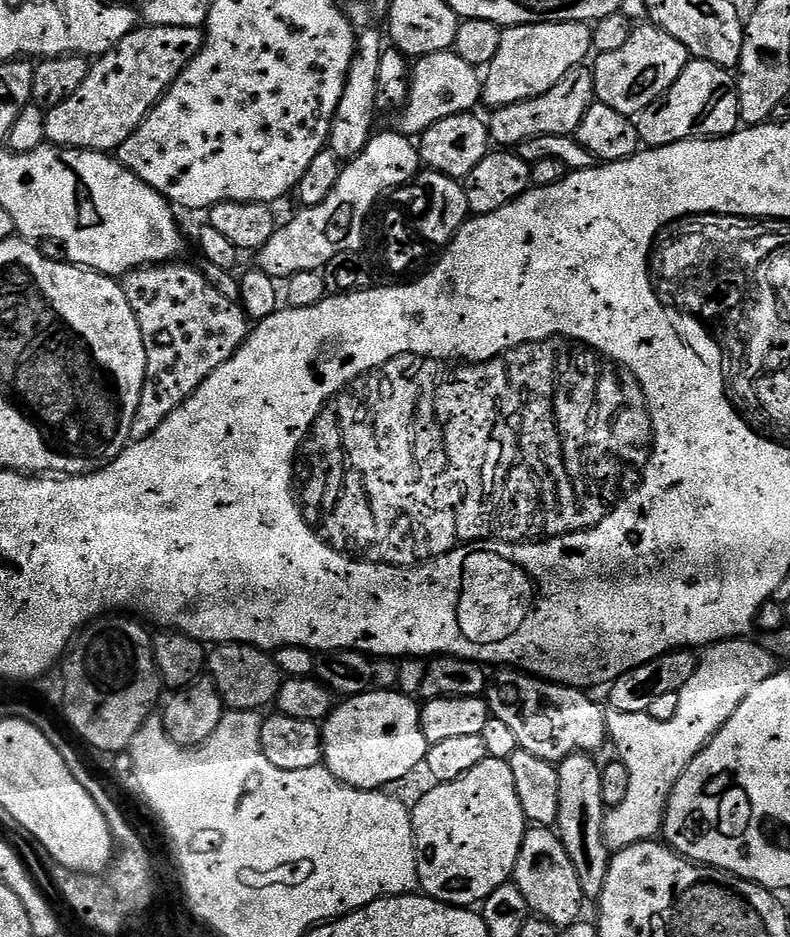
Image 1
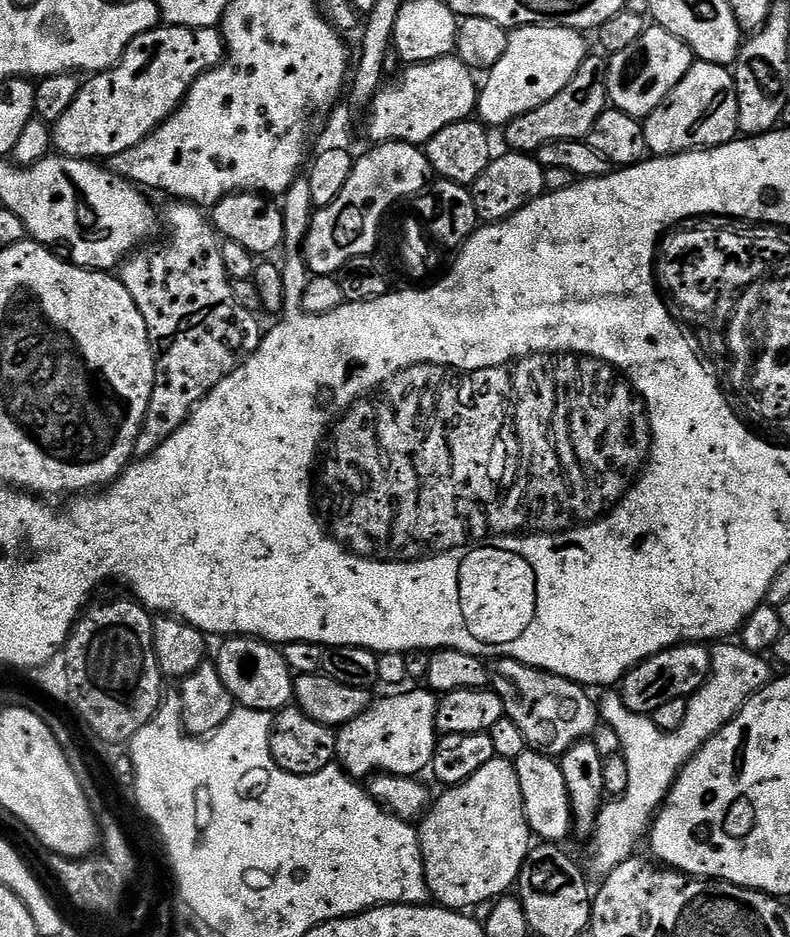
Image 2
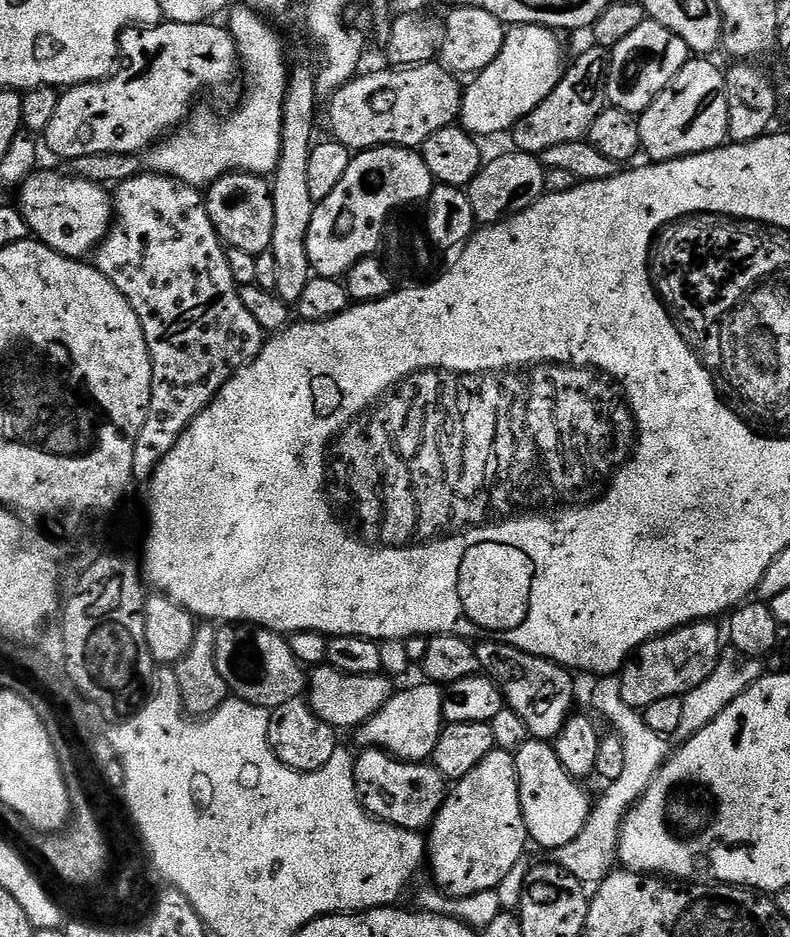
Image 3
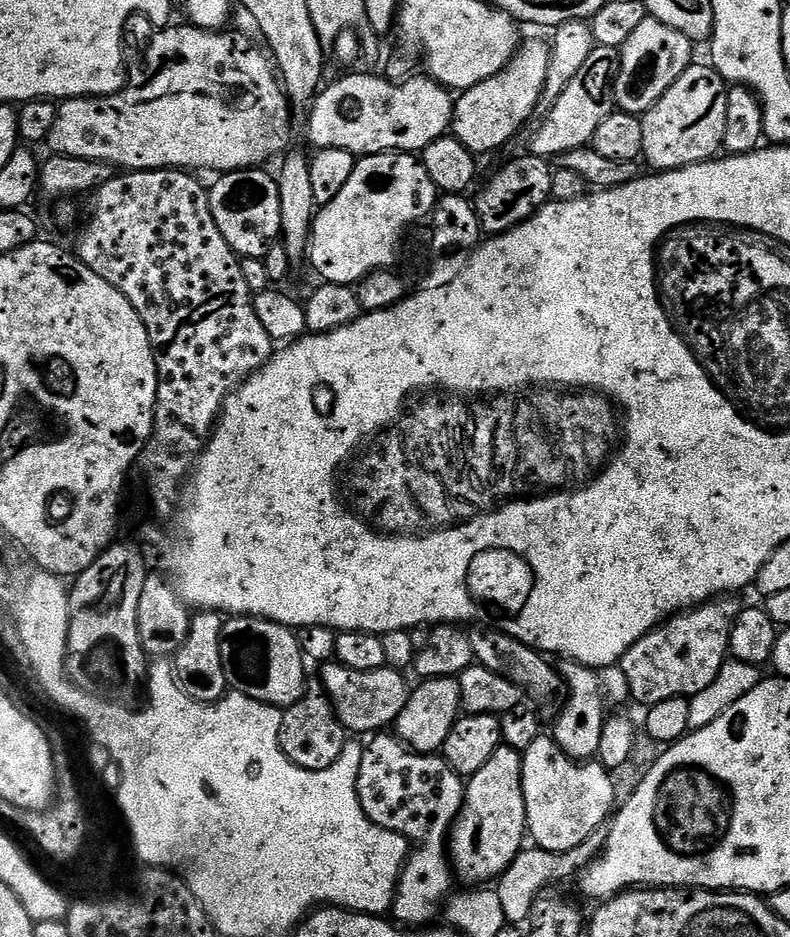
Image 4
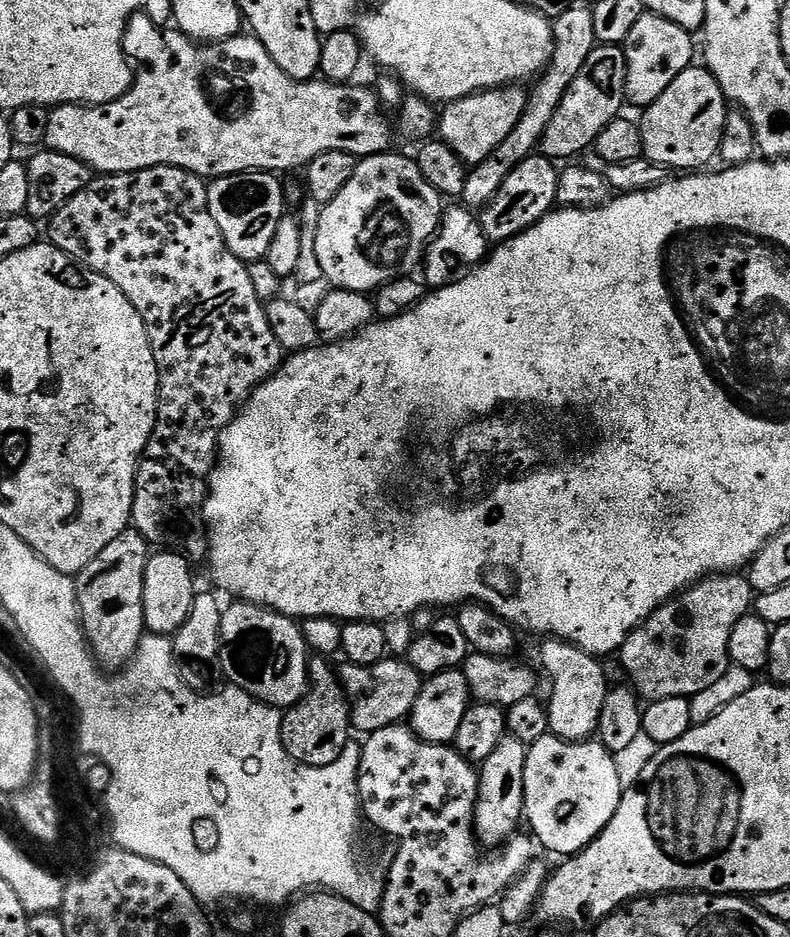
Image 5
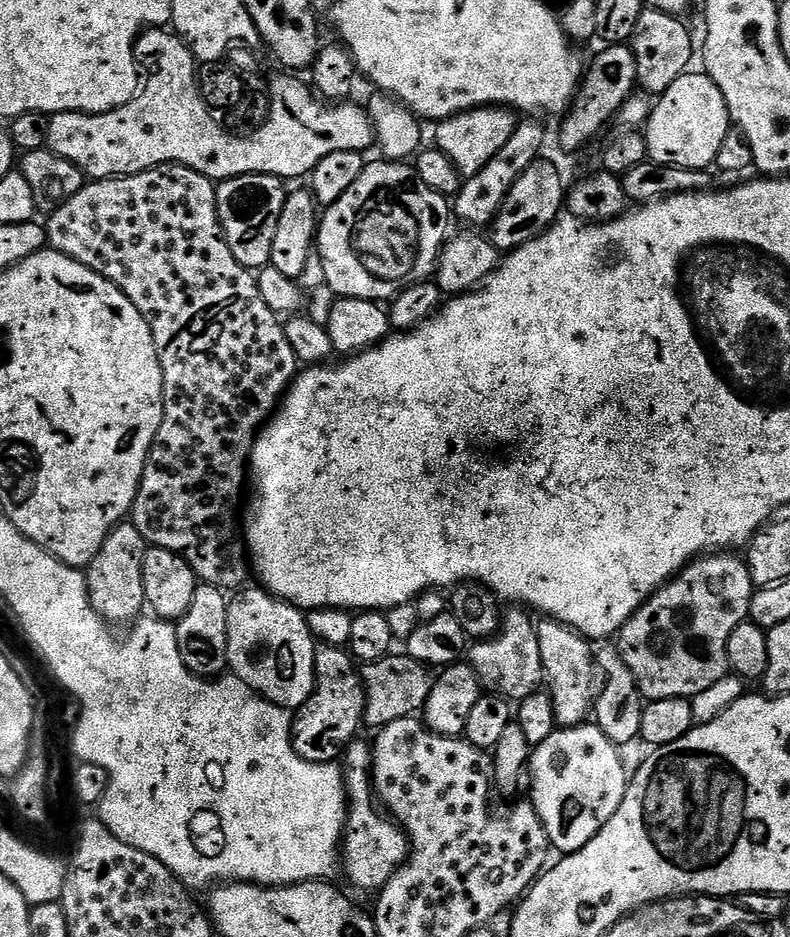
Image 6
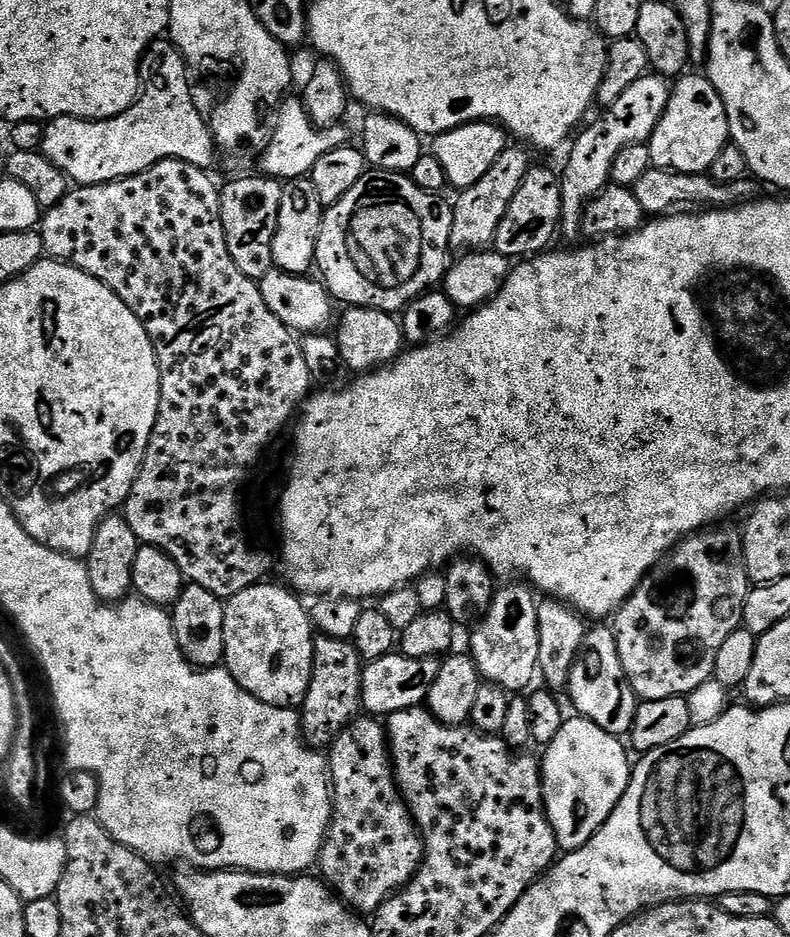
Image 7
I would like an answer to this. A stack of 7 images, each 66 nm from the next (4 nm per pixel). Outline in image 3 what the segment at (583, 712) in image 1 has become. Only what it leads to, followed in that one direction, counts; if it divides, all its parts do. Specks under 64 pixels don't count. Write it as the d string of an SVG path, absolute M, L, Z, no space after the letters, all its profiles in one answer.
M480 642L476 644L476 653L481 669L500 688L507 707L512 708L522 722L526 722L529 737L545 742L555 741L574 712L572 703L576 700L576 688L572 685L573 673L553 660L526 654L509 644Z

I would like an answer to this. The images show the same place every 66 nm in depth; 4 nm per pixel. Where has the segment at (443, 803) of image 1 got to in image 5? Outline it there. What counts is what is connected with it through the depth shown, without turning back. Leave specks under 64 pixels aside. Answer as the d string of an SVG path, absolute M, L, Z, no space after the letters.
M507 735L502 738L502 742L498 742L498 750L494 750L494 754L490 754L490 758L486 758L479 769L480 793L476 799L475 835L485 849L495 844L507 845L519 829L516 827L522 824L527 757L525 744Z

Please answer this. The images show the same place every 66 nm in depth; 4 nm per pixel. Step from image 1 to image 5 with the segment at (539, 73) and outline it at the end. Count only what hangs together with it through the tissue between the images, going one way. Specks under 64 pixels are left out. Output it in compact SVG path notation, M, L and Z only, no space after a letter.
M505 86L503 88L489 88L483 92L475 92L461 100L454 100L443 105L438 116L438 136L444 143L462 158L464 163L471 166L490 158L499 144L506 142L510 130L518 126L518 118L528 105L528 96L520 86Z

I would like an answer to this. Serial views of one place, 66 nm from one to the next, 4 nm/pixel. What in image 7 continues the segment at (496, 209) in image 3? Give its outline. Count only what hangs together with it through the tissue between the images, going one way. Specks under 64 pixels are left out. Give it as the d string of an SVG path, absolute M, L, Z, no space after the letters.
M534 166L522 178L522 186L518 186L518 194L510 201L502 222L498 222L498 234L494 241L495 251L509 258L531 258L547 249L561 231L564 203L560 189L560 176L548 168Z

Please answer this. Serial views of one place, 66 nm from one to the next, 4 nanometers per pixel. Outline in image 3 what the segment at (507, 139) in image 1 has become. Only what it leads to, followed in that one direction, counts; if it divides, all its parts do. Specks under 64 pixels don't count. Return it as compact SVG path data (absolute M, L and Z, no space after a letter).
M592 46L576 61L567 65L558 86L526 118L516 123L510 133L515 147L521 152L539 154L550 150L550 146L562 146L562 142L574 142L587 137L590 126L598 114L608 104L608 62L610 52L607 48Z

